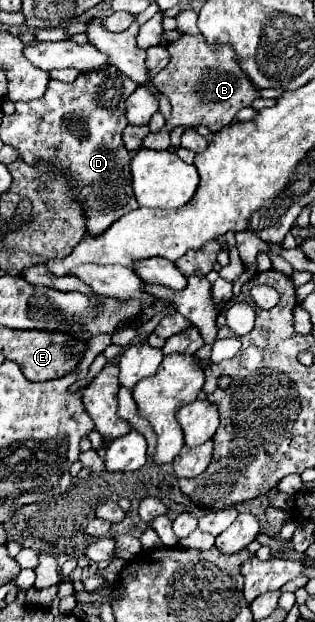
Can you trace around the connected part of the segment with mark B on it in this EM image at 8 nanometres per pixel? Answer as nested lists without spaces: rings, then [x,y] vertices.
[[[184,34],[178,42],[168,46],[168,52],[172,60],[164,70],[160,70],[160,74],[152,78],[152,84],[168,96],[172,104],[172,114],[162,130],[152,132],[144,138],[144,148],[168,150],[170,132],[176,126],[208,126],[212,132],[216,132],[228,126],[228,122],[234,120],[238,110],[250,106],[250,102],[258,98],[258,88],[248,82],[246,74],[240,70],[240,64],[234,60],[234,52],[230,46],[214,48],[204,40],[202,34]]]

